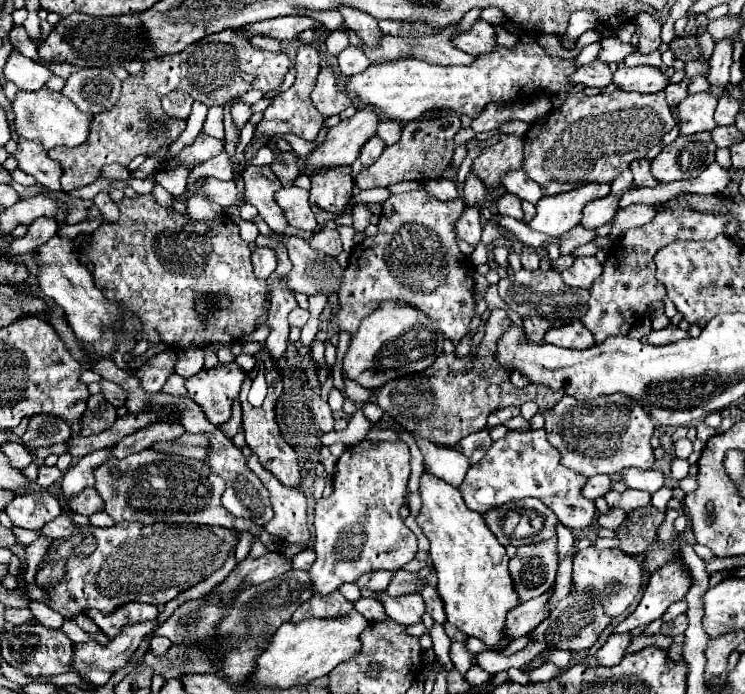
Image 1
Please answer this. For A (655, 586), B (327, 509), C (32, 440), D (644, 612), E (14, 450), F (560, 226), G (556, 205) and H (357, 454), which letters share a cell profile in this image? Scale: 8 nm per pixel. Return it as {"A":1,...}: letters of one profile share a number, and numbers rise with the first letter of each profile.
{"A":1,"B":2,"C":3,"D":1,"E":4,"F":5,"G":5,"H":2}

